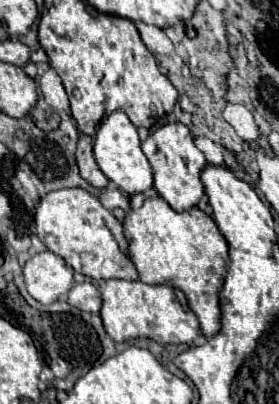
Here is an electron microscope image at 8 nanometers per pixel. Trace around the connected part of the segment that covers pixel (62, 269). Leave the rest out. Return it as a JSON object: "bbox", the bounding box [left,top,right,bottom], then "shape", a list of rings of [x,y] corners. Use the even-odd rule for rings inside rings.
{"bbox":[23,250,73,304],"shape":[[[49,250],[27,260],[23,266],[23,276],[29,294],[41,304],[63,298],[73,286],[73,268],[67,266],[61,256]]]}

